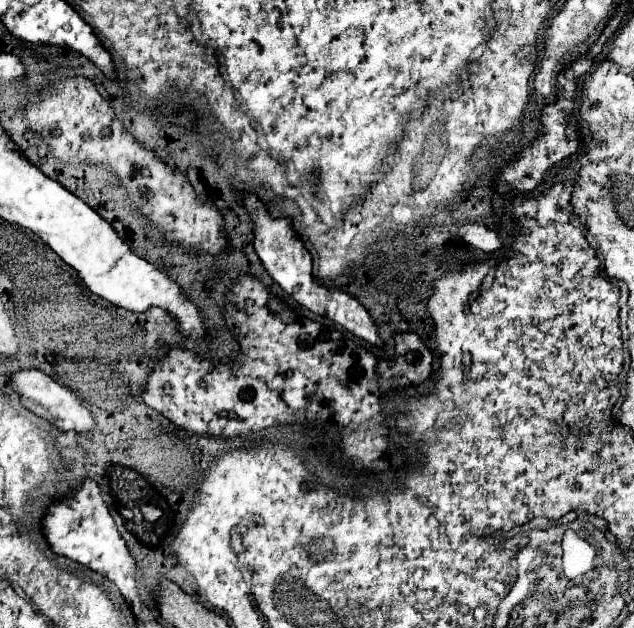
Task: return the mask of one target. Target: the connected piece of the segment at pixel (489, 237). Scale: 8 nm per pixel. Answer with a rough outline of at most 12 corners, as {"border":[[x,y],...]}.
{"border":[[468,224],[458,230],[474,248],[494,252],[502,238],[482,224]]}

